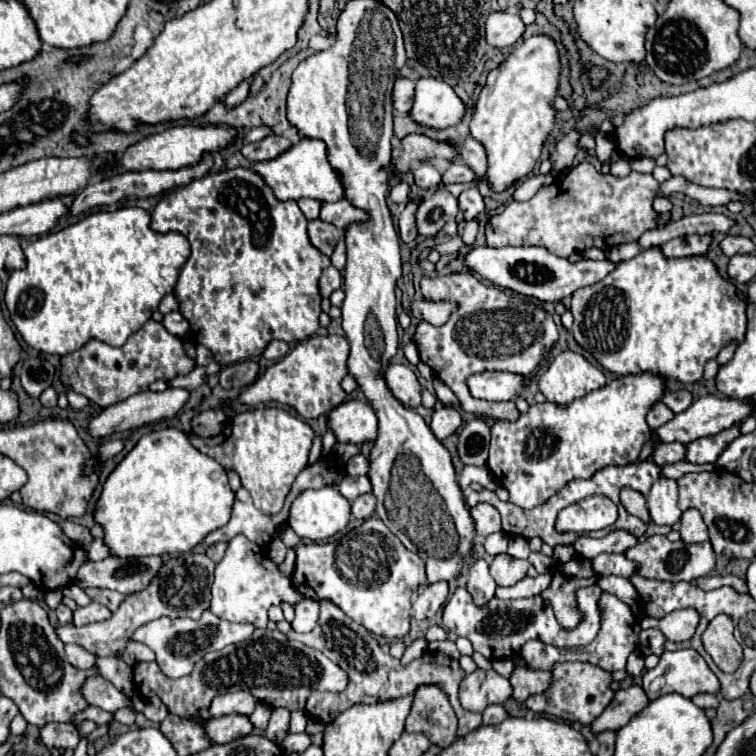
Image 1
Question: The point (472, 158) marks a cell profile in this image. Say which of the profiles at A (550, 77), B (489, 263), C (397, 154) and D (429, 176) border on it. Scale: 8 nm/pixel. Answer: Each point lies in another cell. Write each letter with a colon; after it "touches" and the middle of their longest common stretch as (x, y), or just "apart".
A: touches (485, 150)
B: apart
C: touches (460, 153)
D: apart

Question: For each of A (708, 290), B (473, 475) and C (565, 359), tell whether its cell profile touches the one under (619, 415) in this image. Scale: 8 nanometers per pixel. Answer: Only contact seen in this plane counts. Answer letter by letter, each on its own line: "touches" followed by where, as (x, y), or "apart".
A: touches (644, 371)
B: touches (492, 474)
C: touches (576, 399)

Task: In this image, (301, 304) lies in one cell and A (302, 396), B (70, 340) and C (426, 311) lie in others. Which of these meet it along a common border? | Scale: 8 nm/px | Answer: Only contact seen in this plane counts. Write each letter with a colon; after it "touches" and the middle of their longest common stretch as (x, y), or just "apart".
A: touches (304, 339)
B: touches (182, 235)
C: apart

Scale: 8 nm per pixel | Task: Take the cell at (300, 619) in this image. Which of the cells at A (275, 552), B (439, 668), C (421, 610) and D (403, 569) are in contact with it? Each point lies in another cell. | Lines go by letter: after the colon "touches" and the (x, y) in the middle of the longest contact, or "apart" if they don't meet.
A: apart
B: touches (313, 627)
C: apart
D: touches (312, 599)

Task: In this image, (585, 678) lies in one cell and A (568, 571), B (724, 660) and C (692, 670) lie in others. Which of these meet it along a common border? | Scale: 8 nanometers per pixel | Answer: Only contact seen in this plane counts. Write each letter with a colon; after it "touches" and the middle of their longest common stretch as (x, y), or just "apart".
A: apart
B: apart
C: apart

